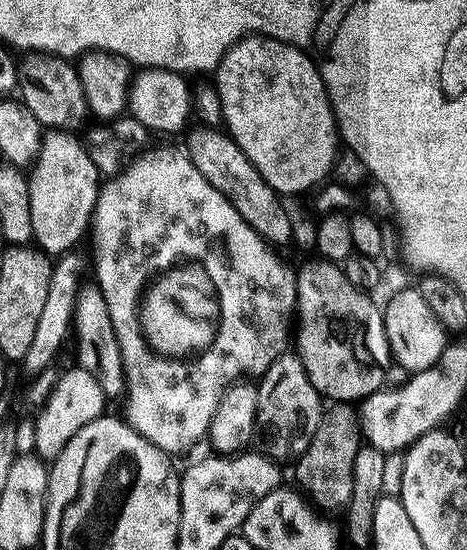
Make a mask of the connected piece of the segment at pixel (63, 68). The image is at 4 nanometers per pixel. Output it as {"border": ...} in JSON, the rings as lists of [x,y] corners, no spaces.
{"border":[[[25,53],[16,67],[16,85],[19,101],[37,118],[41,127],[72,128],[75,122],[82,121],[88,114],[75,65],[55,54]]]}

